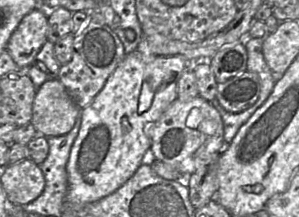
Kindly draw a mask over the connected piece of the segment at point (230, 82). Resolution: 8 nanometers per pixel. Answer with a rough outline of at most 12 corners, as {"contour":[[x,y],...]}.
{"contour":[[246,70],[217,85],[216,99],[230,113],[251,107],[261,89]]}

